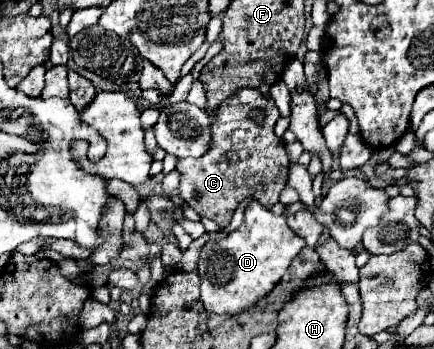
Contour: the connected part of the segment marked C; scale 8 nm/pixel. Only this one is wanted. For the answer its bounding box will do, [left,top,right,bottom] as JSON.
[176,88,290,228]

